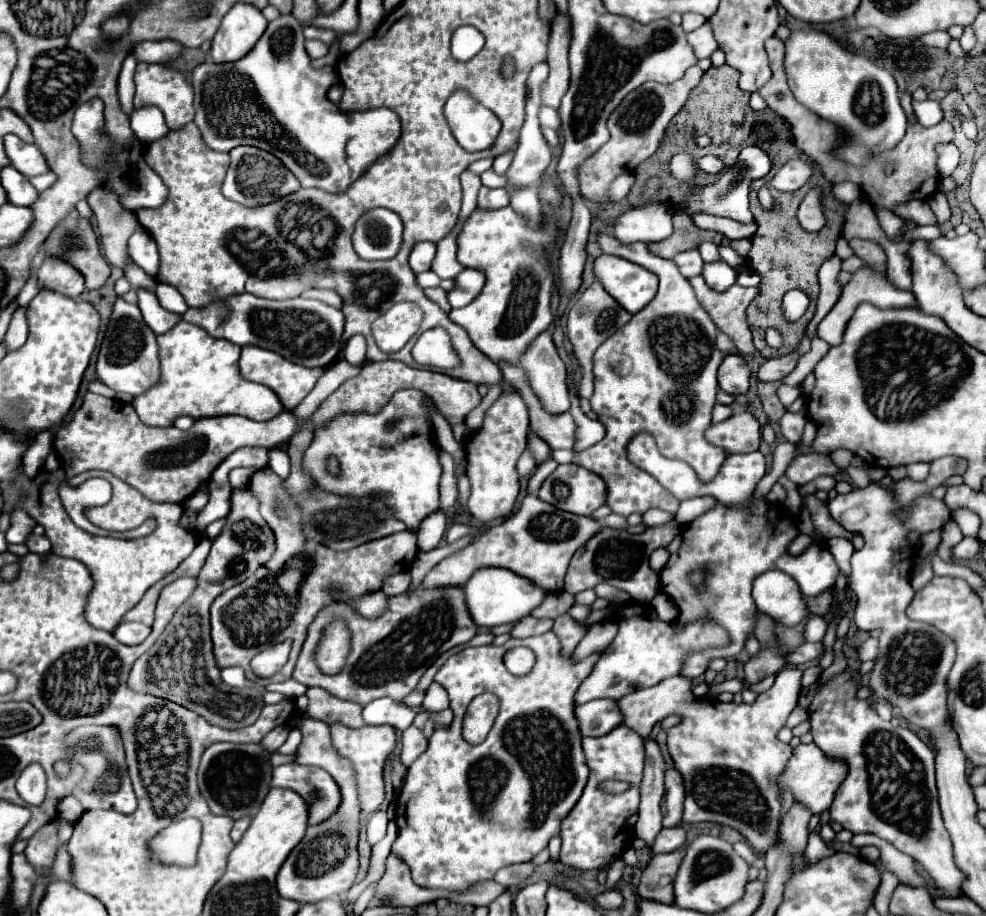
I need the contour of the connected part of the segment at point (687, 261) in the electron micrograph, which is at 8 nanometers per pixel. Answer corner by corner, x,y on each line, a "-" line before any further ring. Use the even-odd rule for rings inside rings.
698,249
682,251
682,253
678,253
672,261
678,265
680,273
682,273
686,279
698,275
698,273
700,273
700,267
702,267
702,263
704,263
702,257
700,257
700,253
698,253

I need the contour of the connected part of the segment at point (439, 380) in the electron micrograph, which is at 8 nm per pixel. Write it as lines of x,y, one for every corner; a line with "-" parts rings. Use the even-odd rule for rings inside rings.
386,359
380,363
366,363
360,371
358,377
344,381
314,413
314,425
318,425
324,419
330,419
334,415
338,415
340,411
378,411
396,391
400,389
418,389
422,393
428,393
436,399
436,405
440,407
440,411
444,413
444,417
450,421
452,429
454,429
454,437
458,441
462,441
470,431
464,425
466,415
478,407
482,403
482,395
478,393
478,385
470,383
470,381
462,381
462,379
454,379
450,375
444,373
434,373
434,371
426,371
426,369
412,369
402,361
394,361
394,359

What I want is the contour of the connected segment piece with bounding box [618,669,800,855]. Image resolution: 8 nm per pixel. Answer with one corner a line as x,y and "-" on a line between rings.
782,669
776,675
774,685
760,693
754,703
722,703
718,699
696,699
692,695
692,681
680,675
662,679
660,683
634,691
632,695
626,695
618,701
618,707
624,715
624,725
632,731
646,737
654,723
668,717
668,715
680,715
680,725
672,727
668,731
668,751
672,755
672,761
676,769
684,777
686,785
686,801
684,801
684,823
704,823
712,821
718,825
726,825
736,829
750,847
756,853
766,853
778,843
780,835
780,821
782,821
782,801
780,801
780,787
778,777
782,775
790,755
792,747
788,743
778,741
778,731
784,727
784,721
796,707
800,697
800,669

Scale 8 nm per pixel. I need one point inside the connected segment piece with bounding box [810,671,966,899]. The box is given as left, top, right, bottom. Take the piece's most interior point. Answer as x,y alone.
890,791

